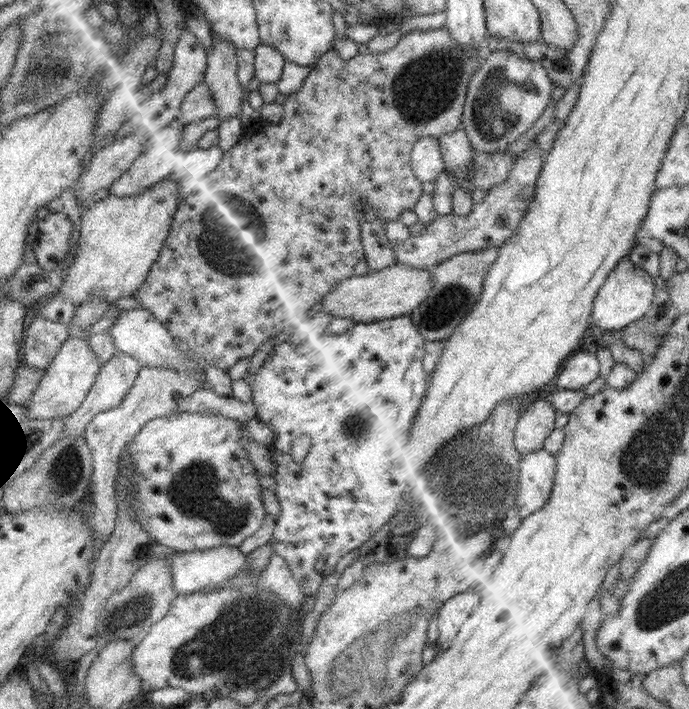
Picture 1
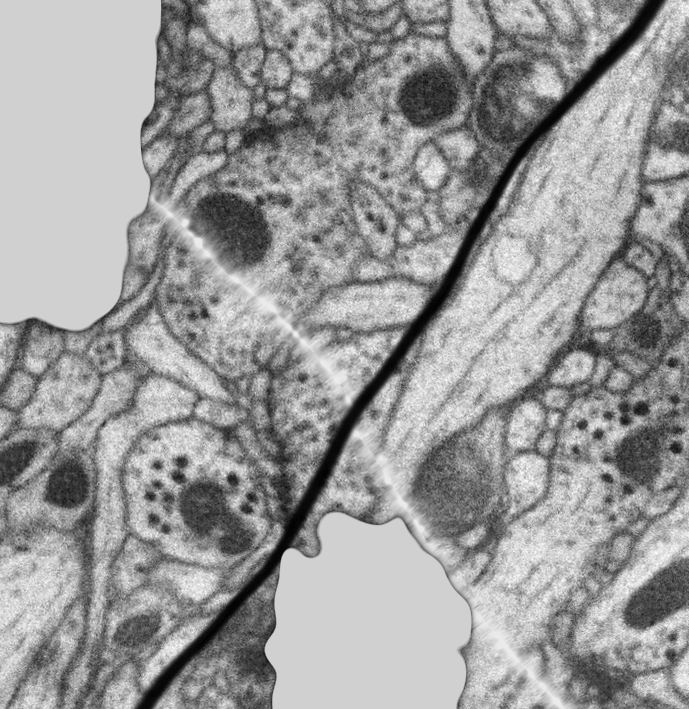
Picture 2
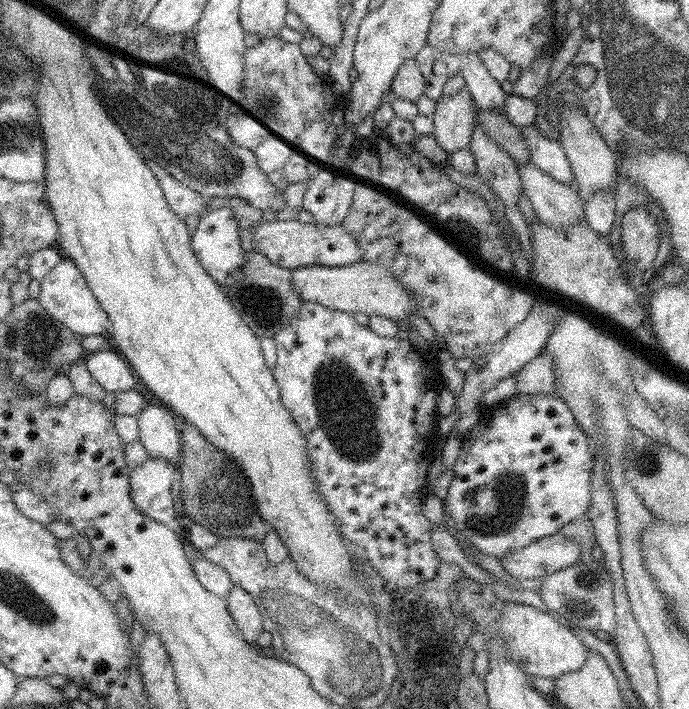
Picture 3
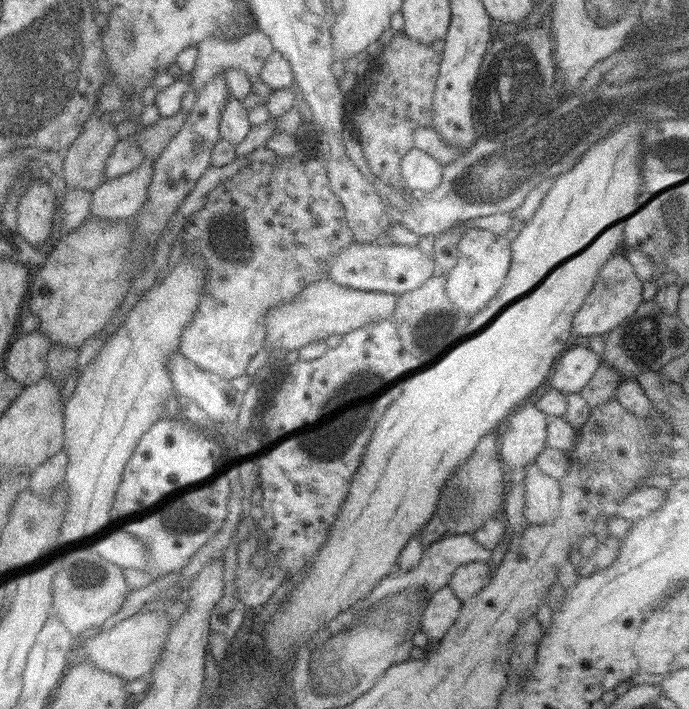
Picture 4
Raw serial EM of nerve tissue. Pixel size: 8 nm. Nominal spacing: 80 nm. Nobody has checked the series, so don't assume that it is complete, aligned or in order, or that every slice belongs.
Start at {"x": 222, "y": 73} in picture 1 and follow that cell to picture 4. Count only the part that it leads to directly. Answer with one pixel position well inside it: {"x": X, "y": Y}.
{"x": 236, "y": 122}

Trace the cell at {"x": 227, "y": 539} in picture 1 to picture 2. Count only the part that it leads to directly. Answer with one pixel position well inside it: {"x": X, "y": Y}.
{"x": 193, "y": 492}

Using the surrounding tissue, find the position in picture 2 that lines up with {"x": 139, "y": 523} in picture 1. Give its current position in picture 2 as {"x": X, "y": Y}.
{"x": 151, "y": 532}

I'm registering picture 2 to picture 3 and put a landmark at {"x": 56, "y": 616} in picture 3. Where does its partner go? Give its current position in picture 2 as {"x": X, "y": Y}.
{"x": 626, "y": 611}

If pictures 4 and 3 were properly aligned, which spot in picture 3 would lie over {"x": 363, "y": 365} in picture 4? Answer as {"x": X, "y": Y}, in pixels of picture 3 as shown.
{"x": 337, "y": 343}

